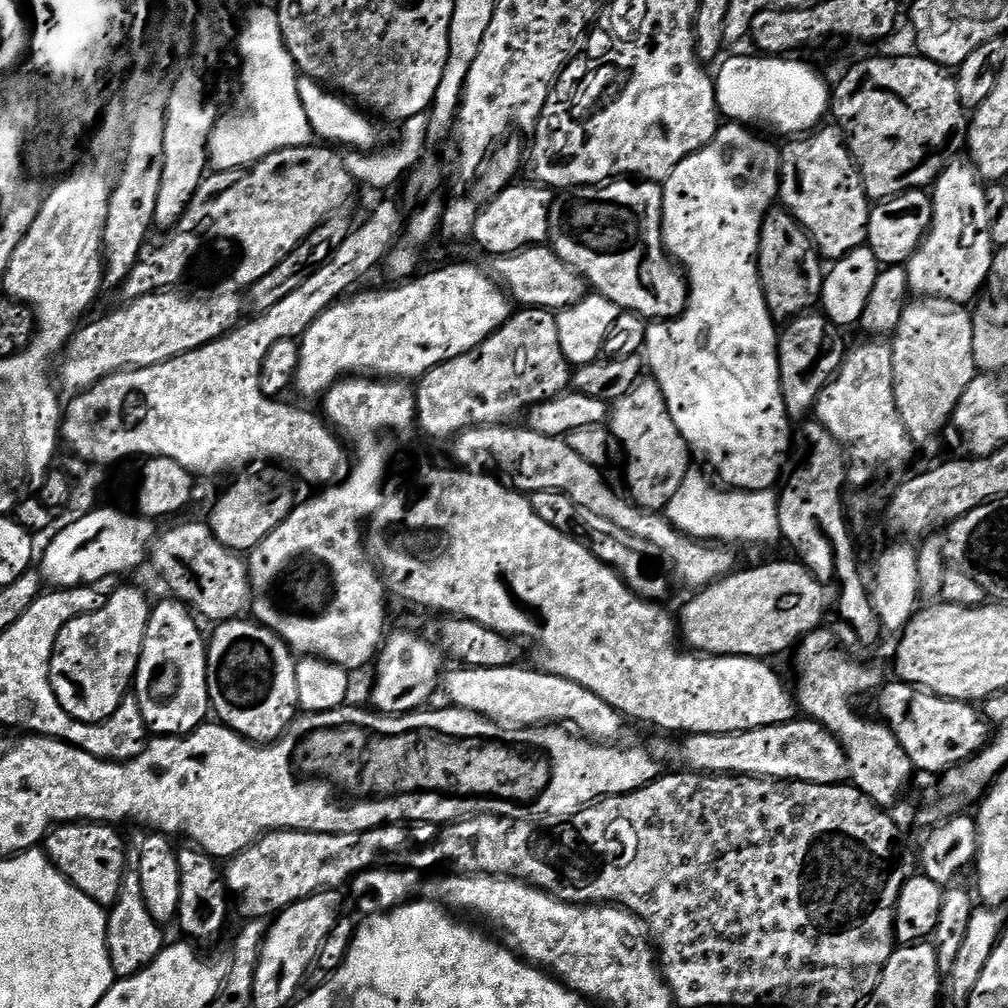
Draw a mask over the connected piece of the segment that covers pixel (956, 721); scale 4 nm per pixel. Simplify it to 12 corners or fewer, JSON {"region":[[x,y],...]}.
{"region":[[903,682],[879,719],[913,769],[943,774],[976,755],[990,725],[971,703]]}

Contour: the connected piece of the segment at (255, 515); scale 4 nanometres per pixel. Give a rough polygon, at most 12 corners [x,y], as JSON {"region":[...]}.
{"region":[[240,480],[212,508],[210,527],[251,553],[292,513],[292,488]]}

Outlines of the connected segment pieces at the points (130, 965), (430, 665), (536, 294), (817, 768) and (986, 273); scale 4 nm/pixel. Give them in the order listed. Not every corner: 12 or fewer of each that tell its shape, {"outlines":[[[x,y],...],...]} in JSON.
{"outlines":[[[125,871],[108,912],[117,977],[138,974],[166,946],[165,929]],[[391,633],[375,665],[371,704],[386,716],[427,705],[441,687],[441,649]],[[550,246],[491,261],[517,305],[559,310],[590,285]],[[807,718],[688,734],[697,774],[842,784],[848,759]],[[971,163],[931,185],[907,262],[916,298],[968,306],[992,276],[985,185]]]}

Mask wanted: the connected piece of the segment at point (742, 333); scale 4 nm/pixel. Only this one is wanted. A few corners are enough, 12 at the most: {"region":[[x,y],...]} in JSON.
{"region":[[735,122],[663,181],[688,307],[642,355],[689,449],[775,489],[794,428],[758,246],[780,153]]}

